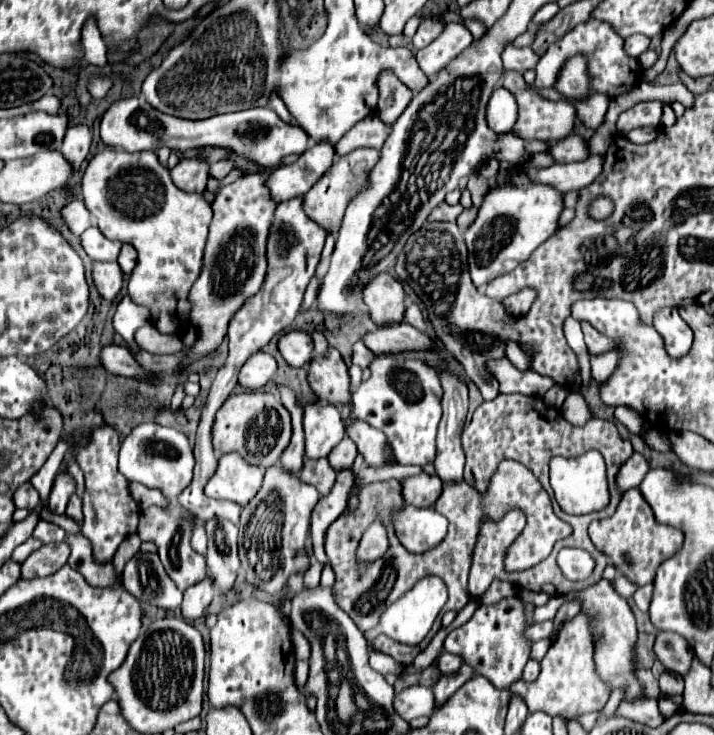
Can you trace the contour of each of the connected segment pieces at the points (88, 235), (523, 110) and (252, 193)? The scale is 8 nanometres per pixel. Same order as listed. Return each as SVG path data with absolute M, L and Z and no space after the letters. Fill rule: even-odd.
M89 227L83 235L81 235L81 243L87 251L87 255L93 261L117 261L119 251L121 251L121 241L111 241L107 239L99 227Z
M505 71L503 87L507 87L517 99L519 119L513 127L513 133L521 135L525 141L531 141L531 139L559 141L559 139L567 137L573 131L577 111L575 111L575 105L571 101L549 101L549 99L543 99L543 97L535 95L533 91L529 91L529 85L523 81L523 75L517 73L517 71ZM535 135L545 135L545 137L535 137Z
M253 173L239 177L225 185L213 201L213 221L209 225L209 239L205 247L205 265L201 277L193 285L189 297L193 301L191 325L199 327L197 343L189 349L183 363L201 359L215 351L227 335L229 317L243 305L245 297L251 297L261 289L265 277L265 237L269 235L269 221L277 203L265 189L265 173Z

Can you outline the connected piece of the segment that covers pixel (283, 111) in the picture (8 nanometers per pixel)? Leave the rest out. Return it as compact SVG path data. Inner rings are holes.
M271 97L271 105L269 105L285 123L293 123L293 117L291 117L291 113L287 111L287 107L285 107L285 103L279 99L279 97Z

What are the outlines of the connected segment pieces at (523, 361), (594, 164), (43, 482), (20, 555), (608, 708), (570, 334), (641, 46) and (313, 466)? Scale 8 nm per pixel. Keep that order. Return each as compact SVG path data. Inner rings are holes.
M509 343L505 353L507 353L507 359L509 359L519 371L529 371L529 369L531 369L531 361L529 361L529 357L519 349L519 345Z
M591 155L589 159L579 163L555 163L547 169L541 169L537 173L537 181L557 185L557 189L565 193L571 189L583 189L591 185L601 171L603 171L603 157Z
M59 441L57 447L53 449L53 453L49 455L49 459L45 461L45 465L39 469L39 473L35 473L37 477L33 475L33 479L31 479L31 485L33 485L35 489L39 489L40 504L43 507L47 507L48 505L49 491L51 491L53 479L55 479L55 475L57 475L59 469L61 469L61 463L63 463L63 459L65 459L67 449L69 449L69 443Z
M29 537L25 543L21 543L21 545L13 551L11 559L13 559L15 563L21 563L21 561L25 561L35 549L39 549L39 547L41 547L41 541L37 541L35 537Z
M625 687L613 689L613 693L611 693L611 697L609 697L609 701L607 701L607 705L605 705L603 713L607 713L607 717L609 717L609 715L615 711L615 707L617 707L623 699L625 699Z
M570 316L563 324L563 332L568 345L578 358L580 376L582 379L581 385L587 386L592 381L589 361L590 355L584 341L581 323Z
M633 35L625 39L625 53L629 53L629 57L639 57L643 51L647 51L649 47L649 39L641 37L641 35Z
M309 459L301 469L301 479L309 481L311 485L317 485L321 495L329 495L335 485L335 477L337 471L329 465L327 459Z

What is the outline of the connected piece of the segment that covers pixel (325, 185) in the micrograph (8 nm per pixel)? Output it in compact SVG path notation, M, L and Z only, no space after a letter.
M357 149L345 157L339 157L339 161L335 159L329 171L303 195L303 211L307 213L307 217L319 223L329 235L337 237L349 201L367 185L369 173L377 161L379 161L379 153L375 149Z

